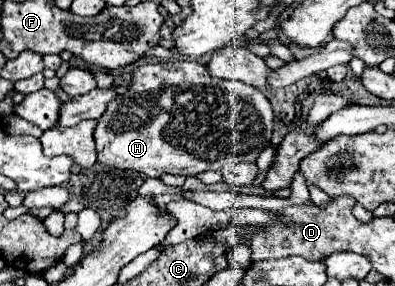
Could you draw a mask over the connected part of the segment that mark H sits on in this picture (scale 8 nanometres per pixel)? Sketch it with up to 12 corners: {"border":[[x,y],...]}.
{"border":[[186,59],[134,71],[98,161],[148,177],[256,163],[262,91]]}

